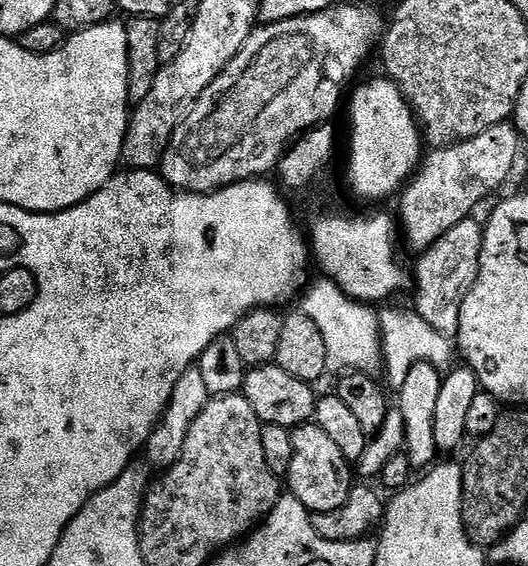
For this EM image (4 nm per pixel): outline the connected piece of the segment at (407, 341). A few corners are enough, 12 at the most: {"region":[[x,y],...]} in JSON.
{"region":[[412,308],[379,309],[386,384],[418,362],[447,371],[446,338]]}

